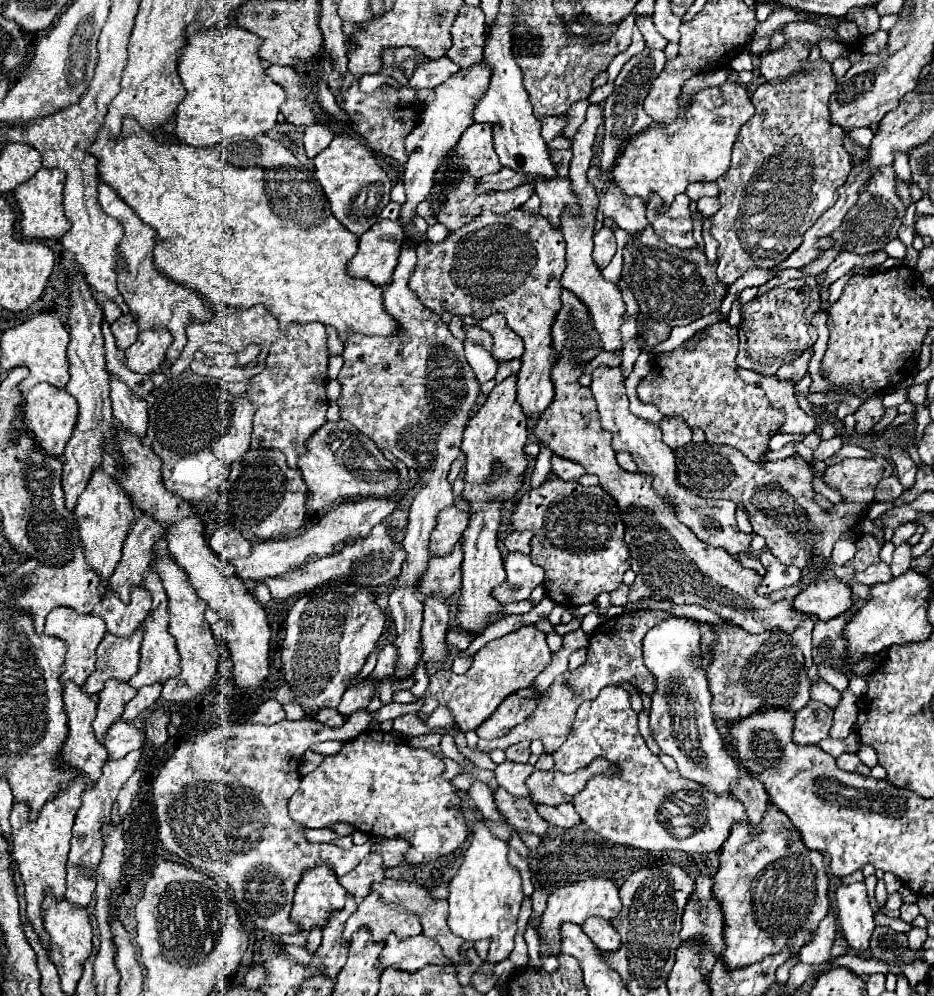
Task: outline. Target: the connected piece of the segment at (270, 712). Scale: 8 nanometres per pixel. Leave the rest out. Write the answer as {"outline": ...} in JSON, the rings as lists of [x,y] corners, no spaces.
{"outline":[[[267,700],[259,706],[259,710],[249,720],[259,724],[275,724],[275,722],[281,722],[283,718],[285,718],[283,706],[277,700]]]}

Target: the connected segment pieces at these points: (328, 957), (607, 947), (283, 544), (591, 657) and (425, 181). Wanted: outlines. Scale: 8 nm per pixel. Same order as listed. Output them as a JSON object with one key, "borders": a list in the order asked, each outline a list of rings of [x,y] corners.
{"borders":[[[[347,892],[345,896],[345,906],[341,910],[335,910],[329,914],[327,924],[323,926],[323,942],[317,948],[317,956],[319,960],[315,960],[317,964],[325,964],[327,966],[327,976],[331,980],[335,980],[337,972],[343,968],[345,960],[347,960],[347,952],[349,952],[349,940],[343,938],[343,930],[345,930],[345,922],[347,918],[357,910],[357,902],[353,898],[353,894]]],[[[589,916],[583,922],[583,930],[599,950],[611,952],[611,950],[617,950],[619,944],[621,944],[621,940],[619,940],[617,932],[613,930],[613,926],[607,920],[603,920],[601,916]]],[[[393,496],[393,498],[365,498],[359,502],[343,502],[339,506],[335,506],[329,514],[325,514],[311,530],[303,532],[301,536],[293,536],[287,540],[269,540],[269,542],[255,542],[251,548],[251,554],[245,558],[235,558],[231,560],[237,578],[247,582],[257,582],[257,580],[265,580],[269,576],[277,576],[283,574],[291,568],[297,568],[305,562],[305,558],[317,554],[317,556],[325,556],[329,554],[339,542],[345,540],[353,540],[357,536],[365,536],[371,532],[371,528],[375,524],[379,524],[381,520],[385,520],[397,506],[397,502],[401,500],[401,496]]],[[[635,610],[635,612],[625,612],[621,616],[611,616],[605,618],[603,624],[597,626],[597,630],[593,632],[591,640],[589,640],[589,648],[587,648],[587,662],[581,664],[577,670],[573,672],[565,672],[559,676],[561,682],[553,682],[543,698],[541,704],[537,706],[537,712],[533,712],[533,716],[529,716],[529,720],[525,720],[525,724],[519,724],[517,728],[513,728],[507,736],[501,738],[493,738],[493,740],[479,740],[477,748],[487,752],[493,748],[501,748],[505,750],[511,744],[517,744],[521,740],[535,740],[539,738],[545,746],[545,752],[555,752],[571,734],[573,722],[575,722],[575,714],[577,708],[581,706],[581,702],[585,700],[593,700],[597,698],[597,694],[611,684],[621,684],[621,682],[631,682],[633,686],[637,686],[643,694],[653,696],[655,688],[657,688],[657,680],[653,678],[653,674],[649,672],[649,668],[643,664],[643,654],[641,654],[641,642],[645,638],[645,634],[661,620],[671,618],[671,612],[665,610]]],[[[475,64],[473,68],[467,68],[461,74],[449,76],[441,86],[435,88],[435,100],[423,110],[421,122],[411,130],[411,134],[405,138],[405,148],[409,154],[409,160],[405,164],[403,172],[403,184],[407,200],[401,206],[401,222],[405,226],[415,226],[417,218],[417,206],[423,200],[429,200],[429,192],[433,188],[433,172],[437,172],[441,158],[447,154],[447,150],[461,138],[461,132],[469,124],[473,124],[471,112],[473,112],[473,100],[485,92],[485,84],[489,84],[489,68],[485,64]]]]}

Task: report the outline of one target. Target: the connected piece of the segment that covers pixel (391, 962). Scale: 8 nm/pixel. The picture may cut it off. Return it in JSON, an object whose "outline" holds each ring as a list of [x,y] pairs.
{"outline":[[[391,934],[387,938],[385,950],[381,952],[381,968],[395,966],[407,968],[409,972],[417,972],[427,964],[449,964],[441,952],[441,946],[427,936],[411,936],[411,938],[397,938]]]}

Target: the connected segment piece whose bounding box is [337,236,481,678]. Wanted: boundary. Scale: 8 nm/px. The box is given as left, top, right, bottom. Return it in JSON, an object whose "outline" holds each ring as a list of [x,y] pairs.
{"outline":[[[407,236],[397,258],[393,280],[383,288],[385,310],[399,322],[403,332],[393,338],[351,336],[341,354],[345,362],[337,376],[341,384],[341,396],[337,400],[341,418],[379,444],[381,450],[391,450],[409,468],[419,470],[423,482],[423,488],[417,492],[409,510],[409,526],[401,542],[407,552],[407,560],[397,578],[397,586],[389,596],[389,612],[397,628],[393,644],[399,648],[397,678],[411,676],[421,658],[417,654],[423,622],[419,584],[429,564],[429,538],[439,512],[455,506],[461,498],[453,494],[453,488],[447,482],[447,472],[451,462],[461,454],[459,446],[463,430],[467,426],[469,412],[475,408],[481,394],[479,380],[465,358],[463,342],[449,332],[447,324],[435,312],[421,306],[407,286],[417,262],[415,250],[415,242]]]}

